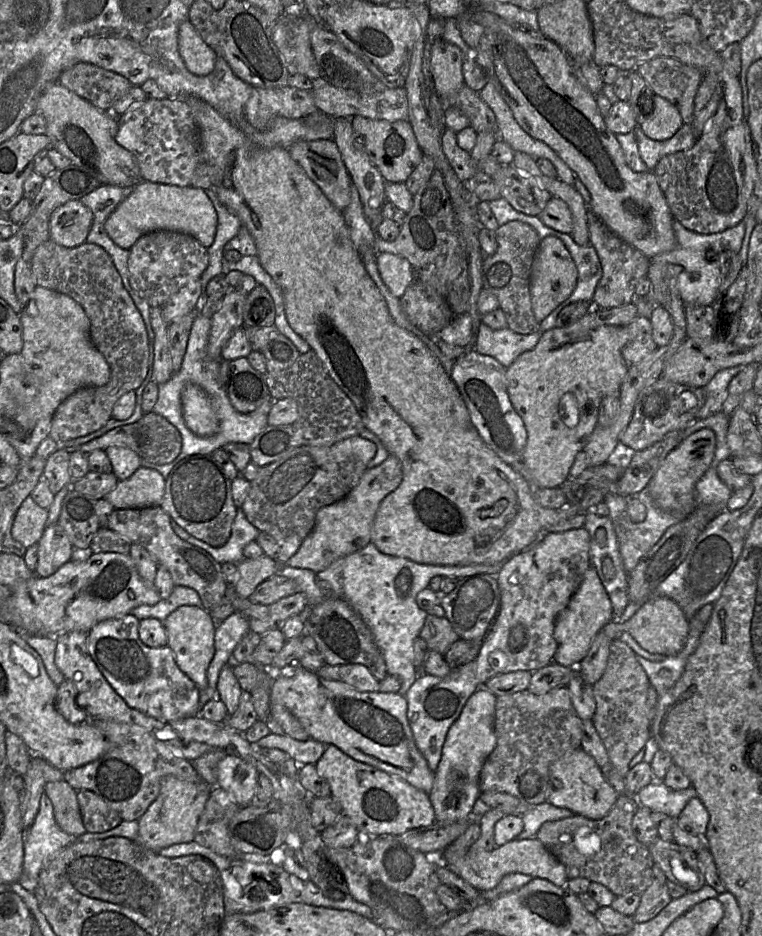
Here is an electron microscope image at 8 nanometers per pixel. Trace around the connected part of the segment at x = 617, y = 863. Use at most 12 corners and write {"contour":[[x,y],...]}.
{"contour":[[636,796],[600,820],[573,815],[536,838],[616,897],[641,895],[653,858],[632,830]]}

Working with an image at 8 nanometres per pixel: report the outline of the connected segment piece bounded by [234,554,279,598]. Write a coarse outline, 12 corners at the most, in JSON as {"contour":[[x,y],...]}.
{"contour":[[263,554],[238,563],[235,591],[249,598],[258,585],[279,572]]}

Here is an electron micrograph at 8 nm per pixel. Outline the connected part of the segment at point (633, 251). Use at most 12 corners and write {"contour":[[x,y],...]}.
{"contour":[[590,209],[589,244],[602,276],[594,308],[635,302],[650,259],[618,237]]}

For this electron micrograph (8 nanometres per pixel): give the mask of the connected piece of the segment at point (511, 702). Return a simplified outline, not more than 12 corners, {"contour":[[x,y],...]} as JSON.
{"contour":[[568,687],[496,696],[481,793],[546,802],[581,748]]}

